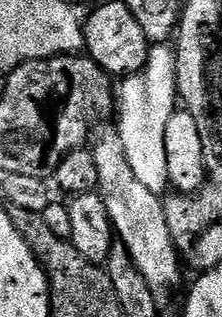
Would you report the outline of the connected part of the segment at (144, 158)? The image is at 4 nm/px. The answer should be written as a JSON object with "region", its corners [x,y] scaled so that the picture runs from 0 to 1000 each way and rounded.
{"region":[[[797,252],[694,256],[676,281],[640,268],[622,293],[536,297],[523,397],[559,451],[559,483],[613,552],[671,603],[743,612],[766,584],[757,552],[757,489],[748,486],[748,404],[766,369],[793,353],[784,306],[806,303]]]}

